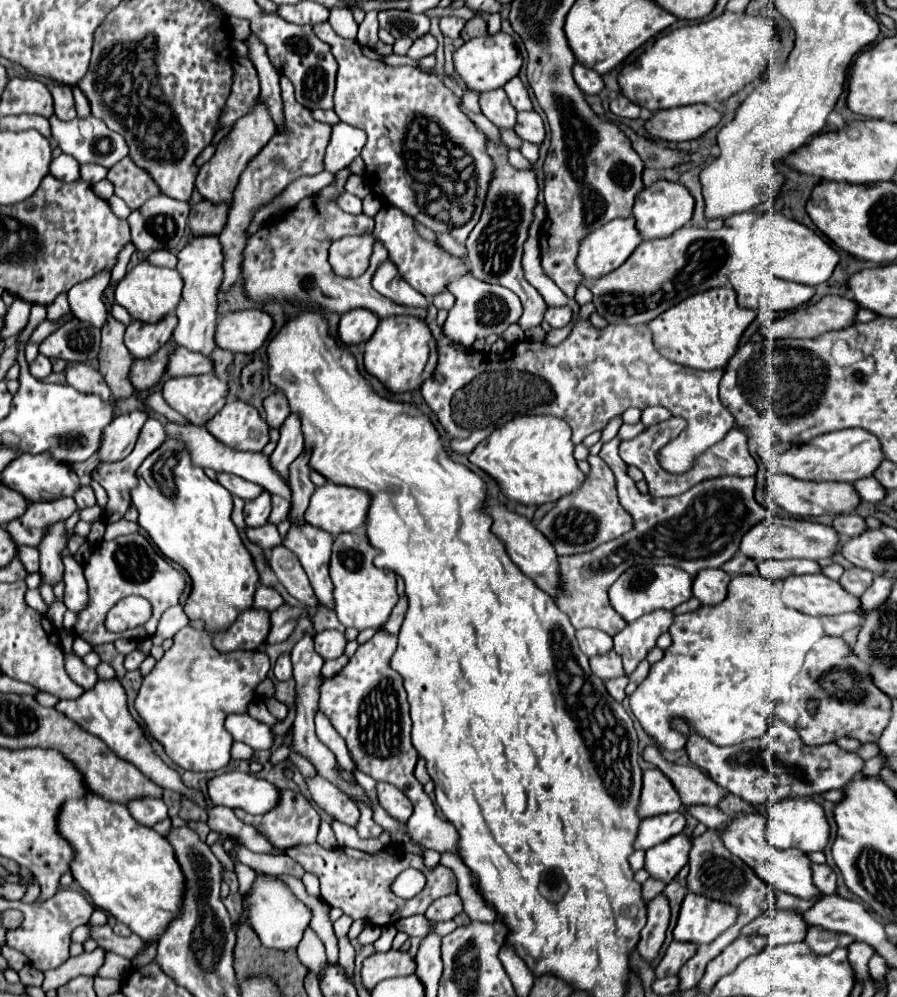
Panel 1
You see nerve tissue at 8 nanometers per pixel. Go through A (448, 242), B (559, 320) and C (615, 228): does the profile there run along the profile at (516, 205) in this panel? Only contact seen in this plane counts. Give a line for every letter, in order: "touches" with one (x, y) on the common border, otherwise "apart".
A: touches (466, 252)
B: touches (544, 312)
C: apart

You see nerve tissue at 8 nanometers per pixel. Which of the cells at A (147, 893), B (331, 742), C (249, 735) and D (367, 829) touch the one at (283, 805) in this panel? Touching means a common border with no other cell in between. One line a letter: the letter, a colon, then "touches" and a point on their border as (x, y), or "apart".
A: apart
B: apart
C: apart
D: apart

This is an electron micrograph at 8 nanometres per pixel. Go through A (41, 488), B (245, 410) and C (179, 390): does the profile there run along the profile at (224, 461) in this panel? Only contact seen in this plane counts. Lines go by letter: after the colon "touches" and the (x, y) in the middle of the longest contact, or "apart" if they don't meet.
A: apart
B: touches (228, 446)
C: touches (196, 424)

